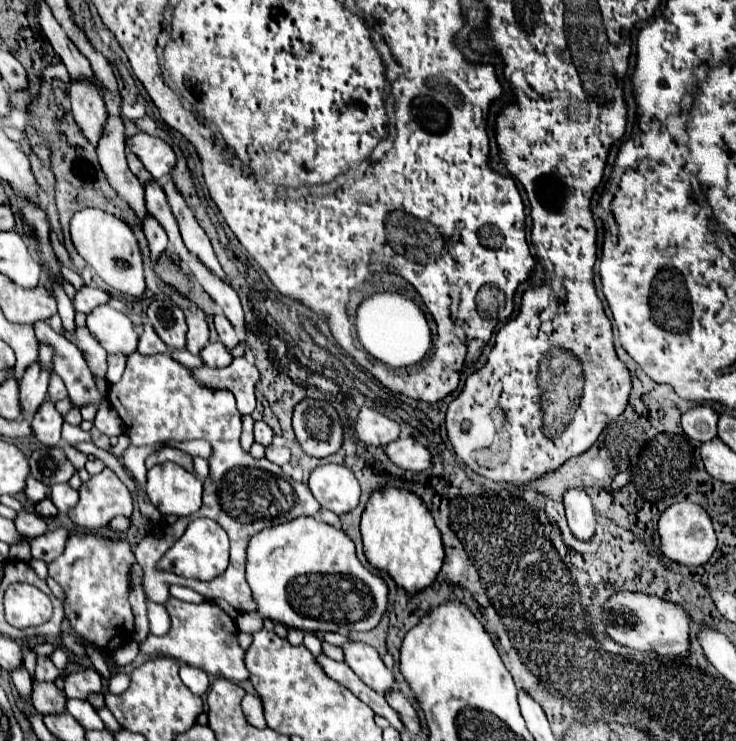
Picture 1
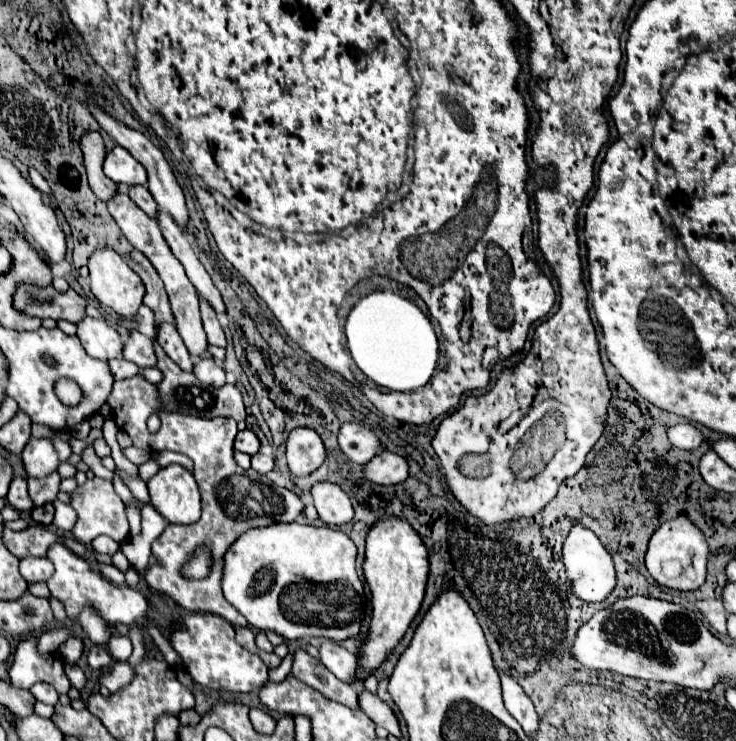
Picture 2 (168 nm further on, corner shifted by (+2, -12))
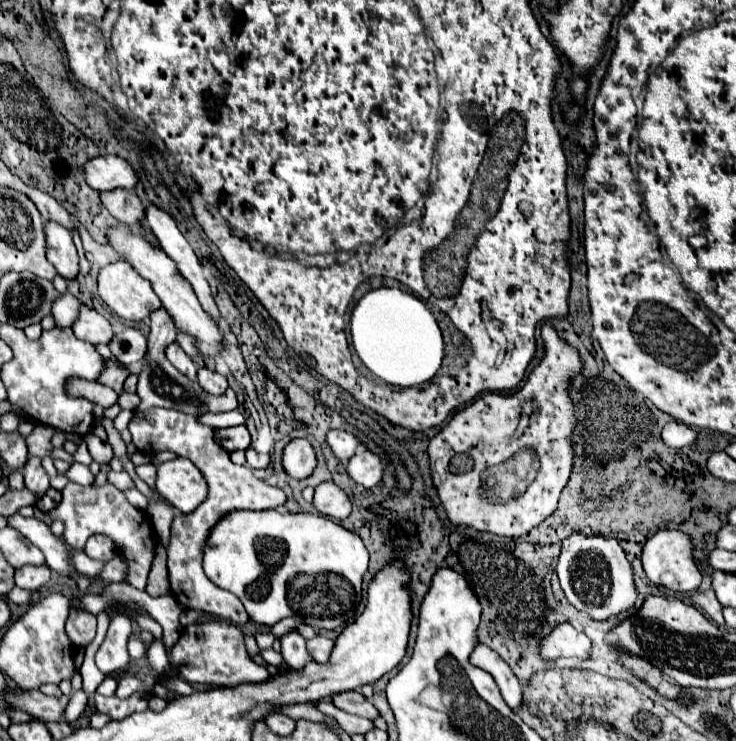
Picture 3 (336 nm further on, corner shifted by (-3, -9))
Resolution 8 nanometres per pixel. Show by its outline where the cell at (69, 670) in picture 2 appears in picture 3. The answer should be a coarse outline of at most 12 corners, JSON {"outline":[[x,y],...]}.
{"outline":[[84,691],[70,697],[64,719],[78,721],[86,709],[88,697]]}

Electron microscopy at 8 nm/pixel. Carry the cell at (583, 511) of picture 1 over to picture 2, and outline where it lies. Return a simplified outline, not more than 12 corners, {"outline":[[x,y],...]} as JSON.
{"outline":[[573,524],[563,564],[575,596],[601,602],[615,568],[599,538]]}

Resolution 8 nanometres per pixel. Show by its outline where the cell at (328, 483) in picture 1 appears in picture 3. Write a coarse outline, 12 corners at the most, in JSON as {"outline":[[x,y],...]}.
{"outline":[[334,481],[320,483],[312,505],[326,517],[344,521],[350,499]]}

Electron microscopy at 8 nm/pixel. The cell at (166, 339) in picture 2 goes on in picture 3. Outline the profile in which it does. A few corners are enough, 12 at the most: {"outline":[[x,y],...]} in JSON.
{"outline":[[178,343],[166,347],[166,357],[182,375],[196,381],[196,363]]}

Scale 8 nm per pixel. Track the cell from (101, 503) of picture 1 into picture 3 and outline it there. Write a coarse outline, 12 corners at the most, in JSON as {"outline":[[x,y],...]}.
{"outline":[[68,483],[48,515],[70,549],[110,537],[146,587],[156,551],[146,513],[114,485]]}

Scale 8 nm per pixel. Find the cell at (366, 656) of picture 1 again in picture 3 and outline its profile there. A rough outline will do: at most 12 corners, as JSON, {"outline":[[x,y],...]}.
{"outline":[[316,635],[306,641],[314,661],[328,661],[332,639]]}

